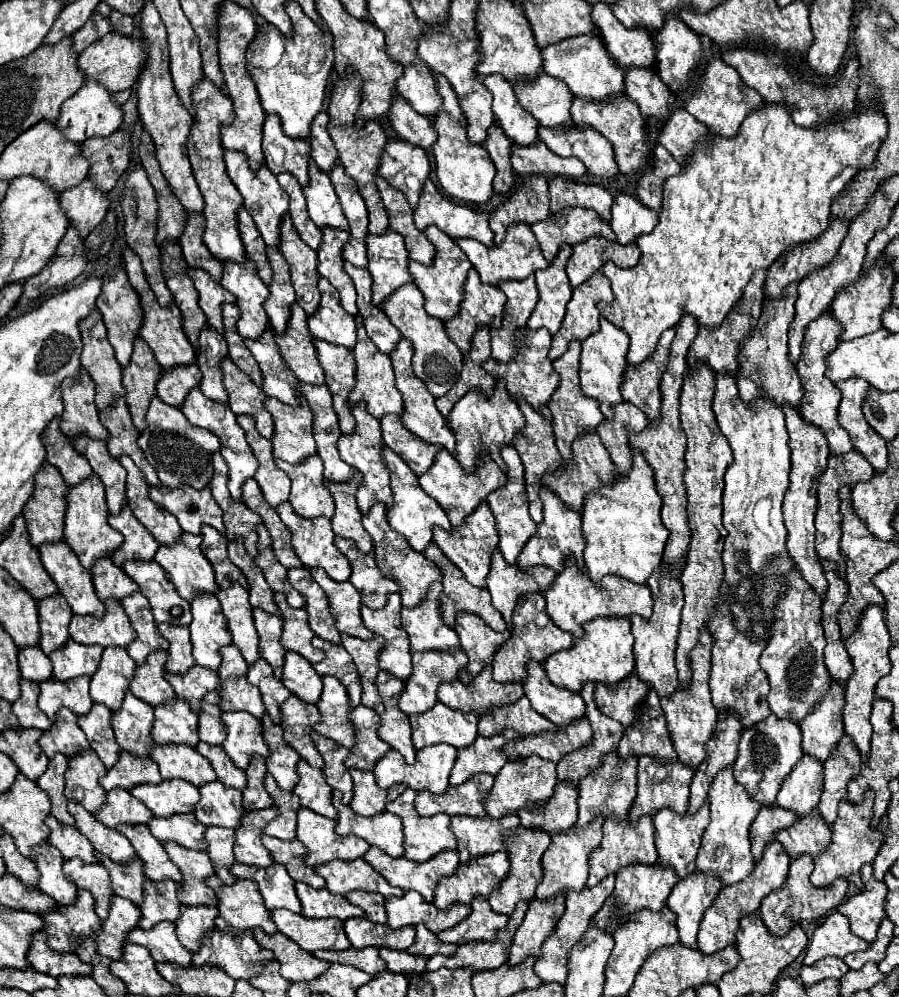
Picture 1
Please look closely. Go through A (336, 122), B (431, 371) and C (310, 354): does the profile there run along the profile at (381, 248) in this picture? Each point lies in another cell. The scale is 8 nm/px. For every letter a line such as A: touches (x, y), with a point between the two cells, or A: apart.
A: touches (379, 234)
B: touches (394, 292)
C: apart

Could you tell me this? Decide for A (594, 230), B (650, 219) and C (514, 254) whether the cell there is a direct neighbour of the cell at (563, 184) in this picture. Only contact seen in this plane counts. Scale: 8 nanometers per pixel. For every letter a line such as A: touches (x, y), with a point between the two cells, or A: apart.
A: touches (584, 208)
B: touches (611, 210)
C: apart

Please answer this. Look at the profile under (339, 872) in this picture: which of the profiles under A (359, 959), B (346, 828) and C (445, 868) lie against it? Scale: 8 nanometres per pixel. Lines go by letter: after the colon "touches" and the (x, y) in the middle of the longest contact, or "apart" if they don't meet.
A: apart
B: apart
C: touches (383, 876)

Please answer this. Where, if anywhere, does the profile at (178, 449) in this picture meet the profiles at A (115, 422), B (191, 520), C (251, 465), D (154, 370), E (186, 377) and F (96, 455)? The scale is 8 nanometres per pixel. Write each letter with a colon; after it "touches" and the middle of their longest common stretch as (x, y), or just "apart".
A: touches (147, 460)
B: touches (184, 485)
C: touches (201, 427)
D: touches (146, 415)
E: touches (166, 403)
F: apart

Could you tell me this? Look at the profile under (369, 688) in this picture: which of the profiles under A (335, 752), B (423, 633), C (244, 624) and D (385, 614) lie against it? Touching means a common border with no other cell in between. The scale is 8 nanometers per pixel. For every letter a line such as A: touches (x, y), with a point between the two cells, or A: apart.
A: apart
B: apart
C: apart
D: touches (381, 650)

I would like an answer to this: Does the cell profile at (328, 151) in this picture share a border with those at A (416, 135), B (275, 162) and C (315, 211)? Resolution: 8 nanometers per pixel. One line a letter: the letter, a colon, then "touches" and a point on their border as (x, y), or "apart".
A: apart
B: touches (310, 151)
C: touches (320, 168)

